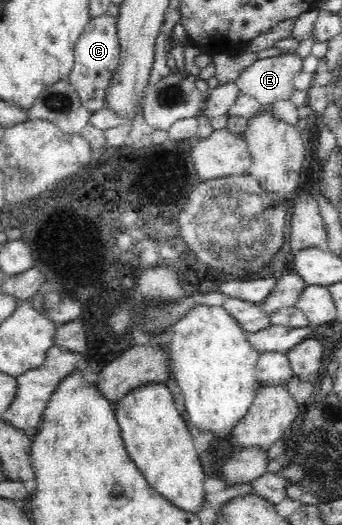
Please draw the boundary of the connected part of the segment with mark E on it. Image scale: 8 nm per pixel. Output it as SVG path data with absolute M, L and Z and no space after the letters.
M285 51L274 57L257 59L246 67L234 82L240 93L251 95L262 106L290 99L293 80L303 70L303 57L294 51Z

